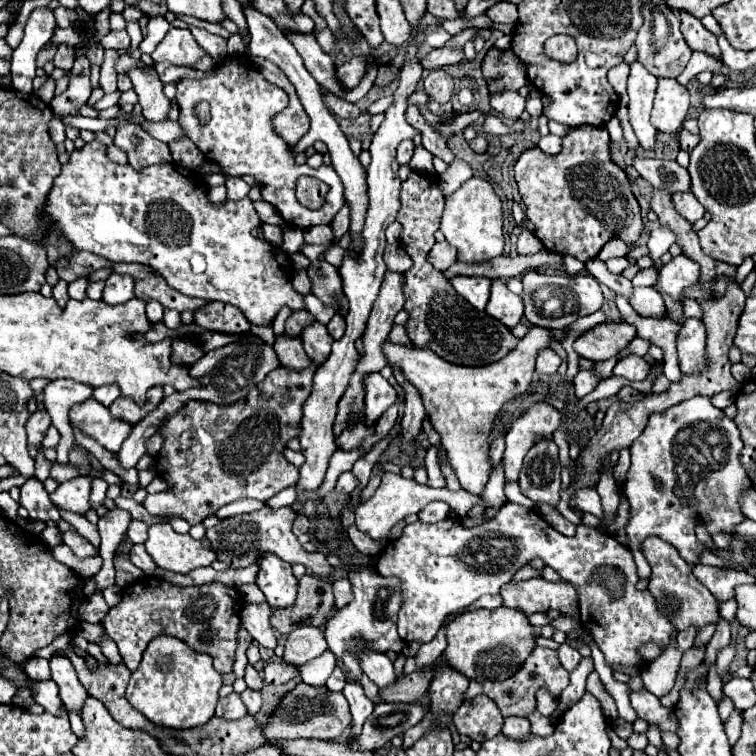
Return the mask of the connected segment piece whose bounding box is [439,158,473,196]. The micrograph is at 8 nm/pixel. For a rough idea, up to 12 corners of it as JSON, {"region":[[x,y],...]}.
{"region":[[455,158],[439,176],[445,196],[473,176],[465,160]]}

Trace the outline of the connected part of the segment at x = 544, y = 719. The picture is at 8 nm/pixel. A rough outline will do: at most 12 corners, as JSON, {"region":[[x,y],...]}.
{"region":[[537,710],[527,716],[531,732],[549,736],[555,726],[549,716]]}

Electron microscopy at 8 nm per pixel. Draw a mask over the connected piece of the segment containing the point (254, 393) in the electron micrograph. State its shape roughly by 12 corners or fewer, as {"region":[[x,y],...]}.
{"region":[[275,368],[159,432],[149,514],[201,524],[299,480],[283,456],[313,386]]}

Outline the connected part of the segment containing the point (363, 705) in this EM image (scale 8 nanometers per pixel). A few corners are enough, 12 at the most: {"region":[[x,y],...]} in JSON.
{"region":[[347,684],[343,694],[351,706],[349,740],[361,734],[375,704],[359,684]]}

